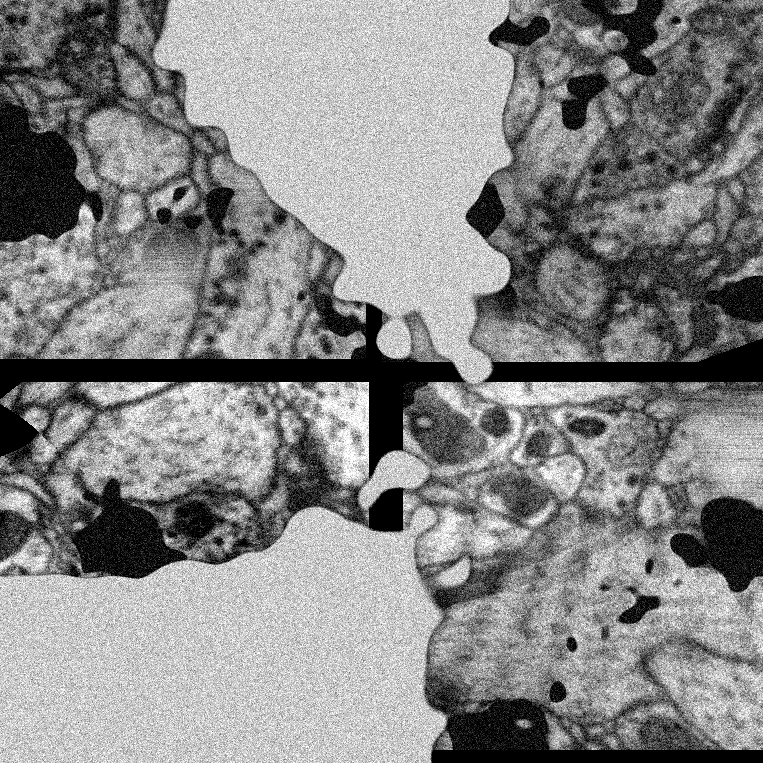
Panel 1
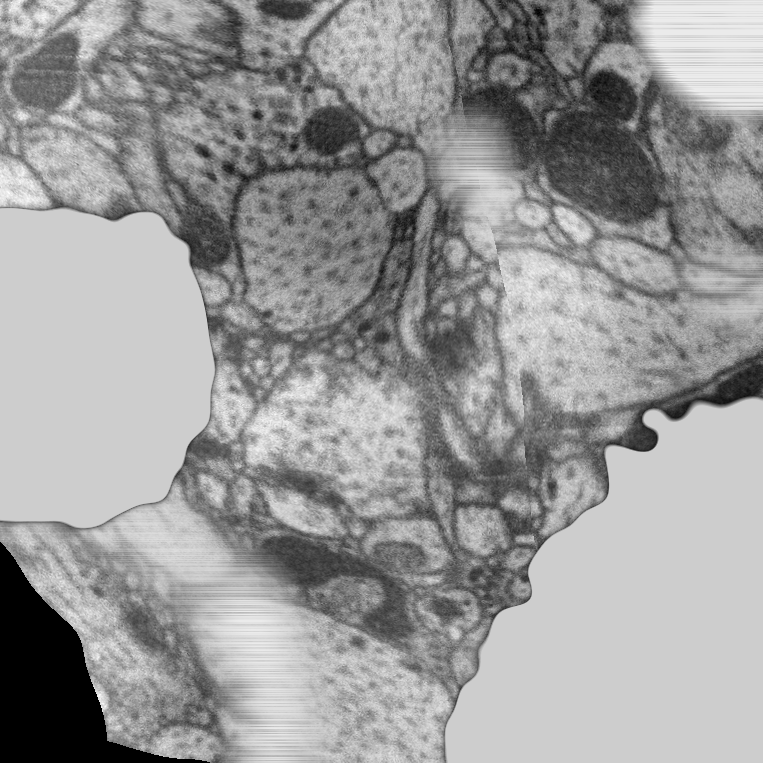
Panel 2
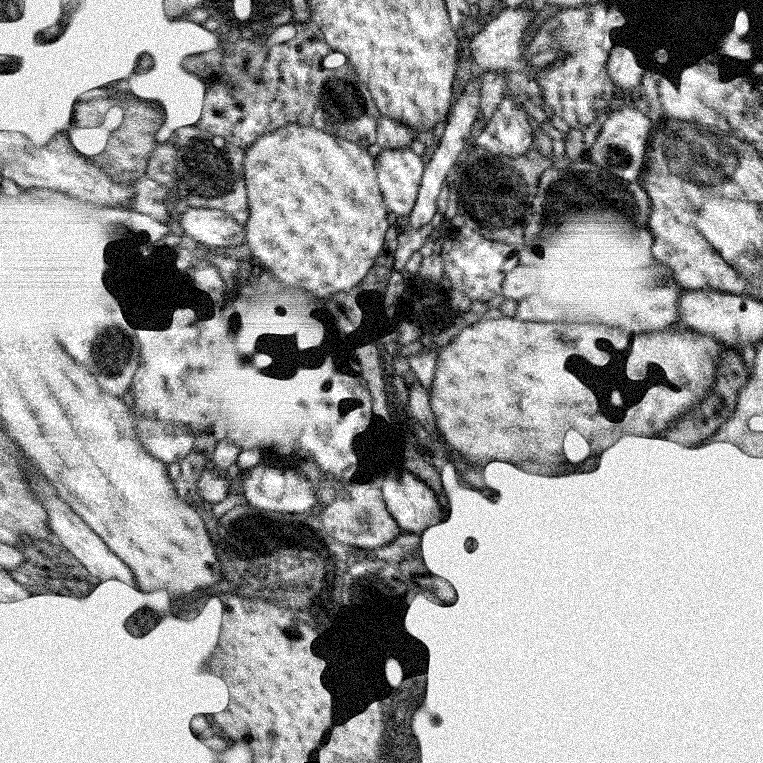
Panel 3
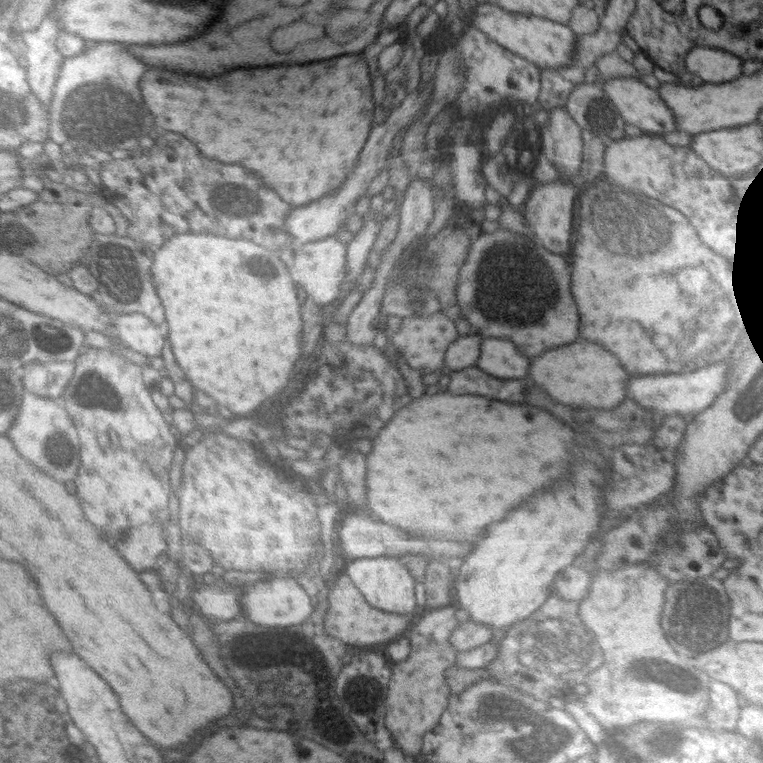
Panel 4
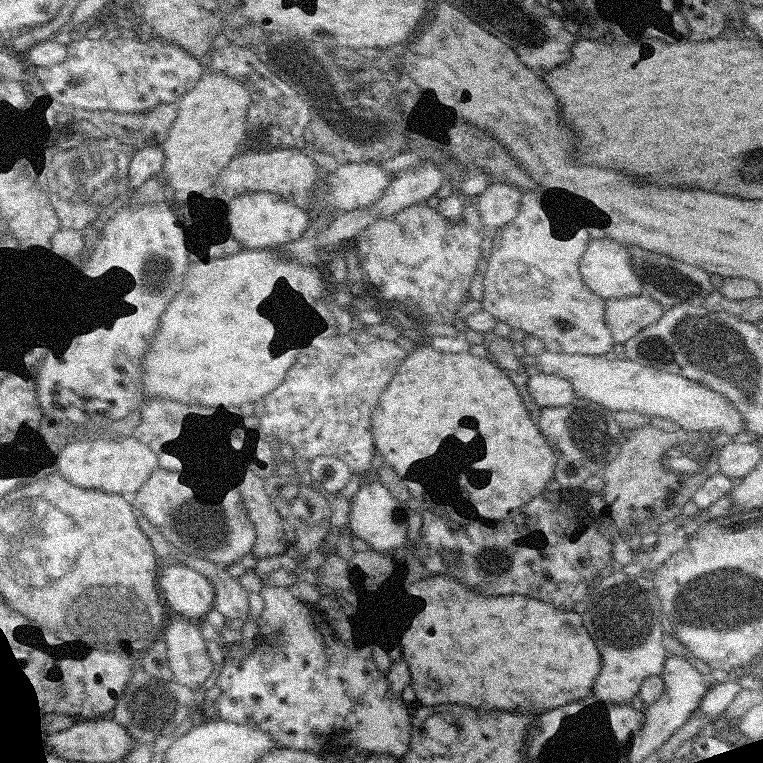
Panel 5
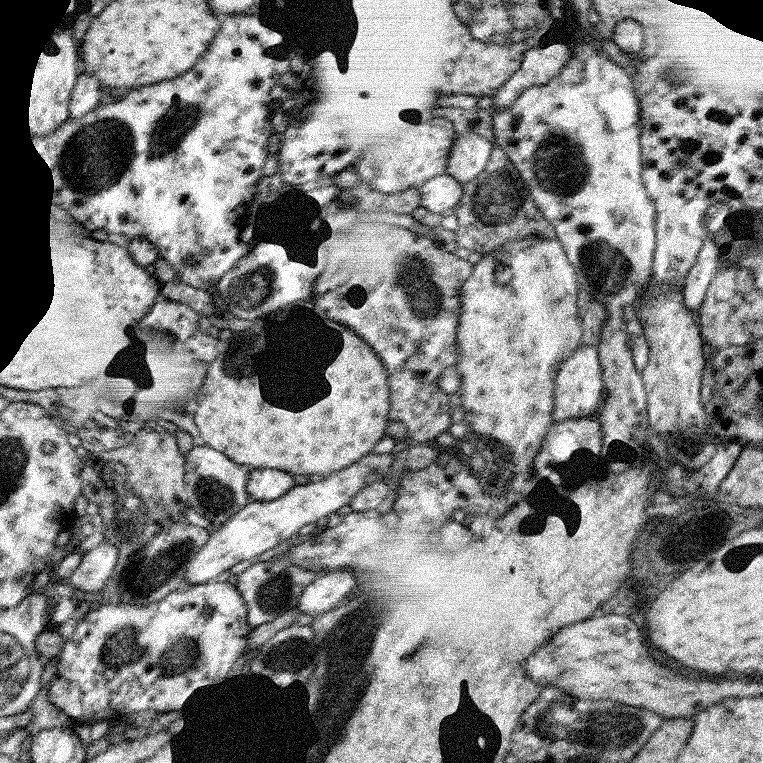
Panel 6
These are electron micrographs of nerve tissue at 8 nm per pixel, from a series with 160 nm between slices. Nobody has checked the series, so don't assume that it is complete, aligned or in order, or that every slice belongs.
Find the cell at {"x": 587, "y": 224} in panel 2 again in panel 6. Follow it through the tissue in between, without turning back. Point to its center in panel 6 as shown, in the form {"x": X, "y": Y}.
{"x": 471, "y": 155}

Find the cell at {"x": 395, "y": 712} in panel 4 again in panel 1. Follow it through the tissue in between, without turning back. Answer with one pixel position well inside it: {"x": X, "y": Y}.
{"x": 550, "y": 158}

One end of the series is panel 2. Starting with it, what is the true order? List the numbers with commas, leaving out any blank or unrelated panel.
2, 3, 4, 5, 1, 6

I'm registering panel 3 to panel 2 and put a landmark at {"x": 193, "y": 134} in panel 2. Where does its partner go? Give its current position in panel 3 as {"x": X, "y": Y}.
{"x": 219, "y": 93}

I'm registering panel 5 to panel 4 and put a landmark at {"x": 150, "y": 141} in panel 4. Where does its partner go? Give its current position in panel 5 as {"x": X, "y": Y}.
{"x": 580, "y": 597}

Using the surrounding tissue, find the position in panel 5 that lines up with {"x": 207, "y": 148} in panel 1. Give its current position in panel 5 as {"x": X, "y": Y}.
{"x": 128, "y": 498}

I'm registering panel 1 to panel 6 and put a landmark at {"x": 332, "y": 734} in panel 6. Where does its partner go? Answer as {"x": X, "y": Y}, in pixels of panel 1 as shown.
{"x": 500, "y": 586}

